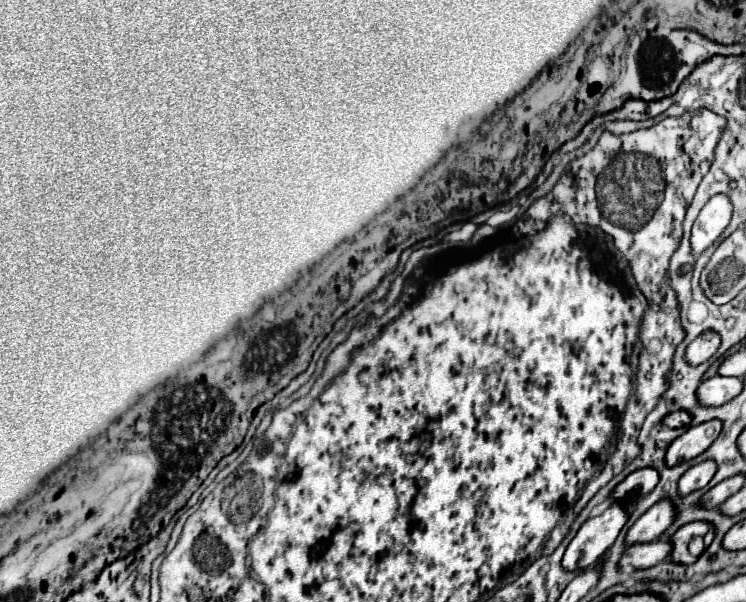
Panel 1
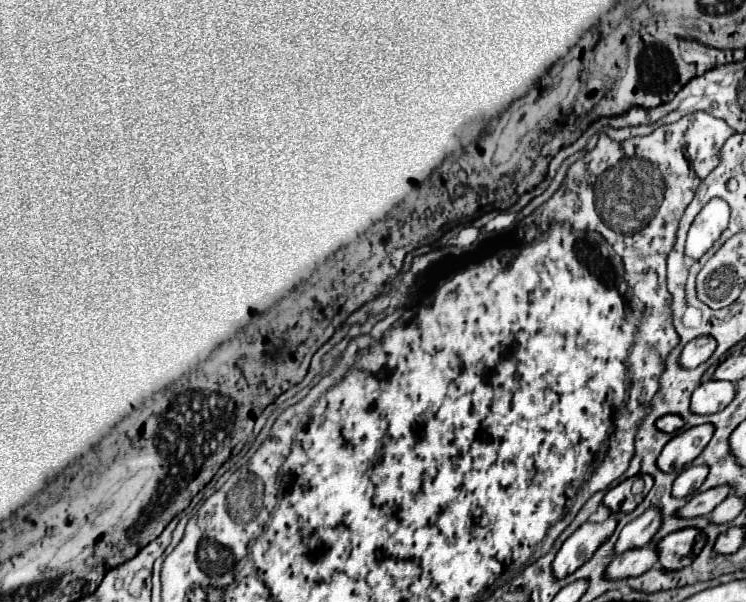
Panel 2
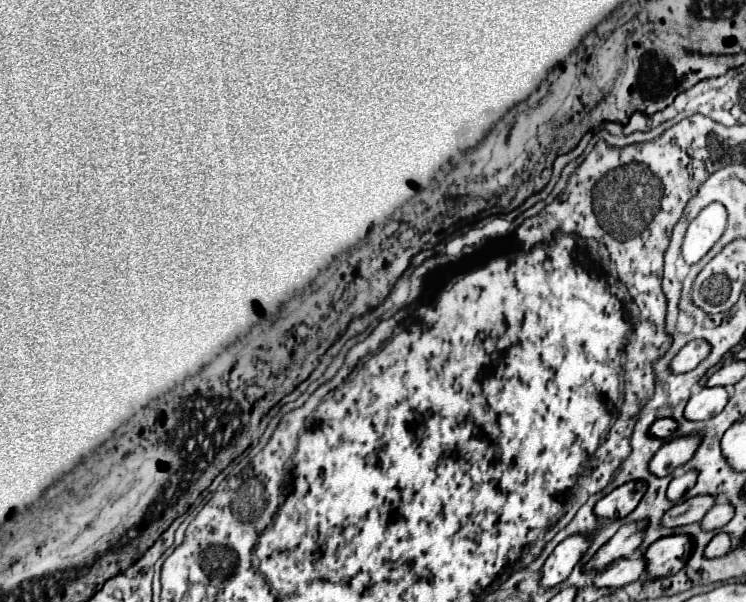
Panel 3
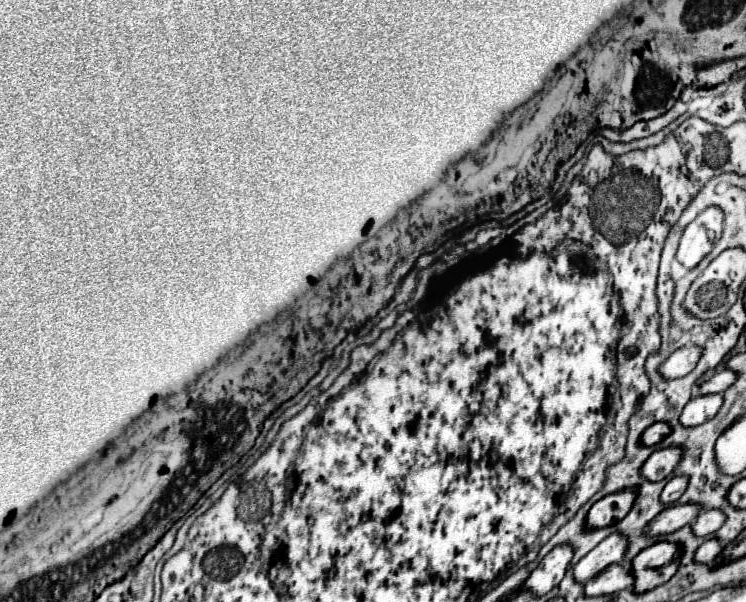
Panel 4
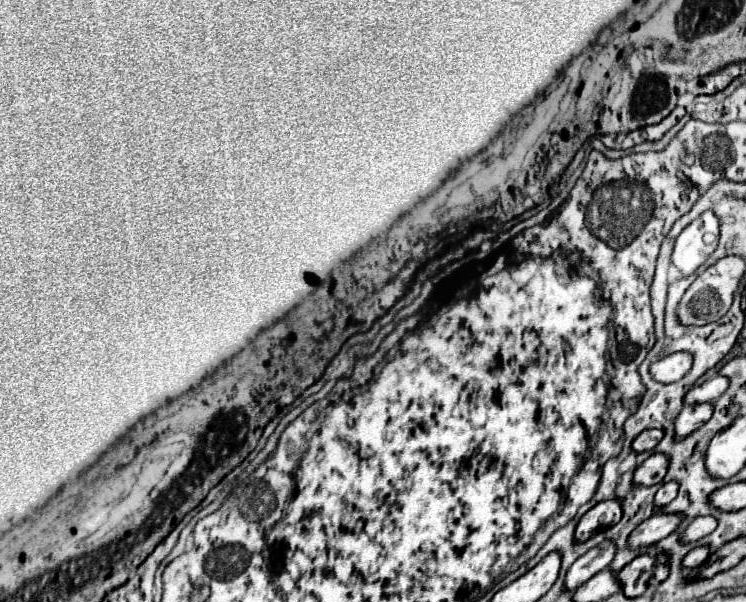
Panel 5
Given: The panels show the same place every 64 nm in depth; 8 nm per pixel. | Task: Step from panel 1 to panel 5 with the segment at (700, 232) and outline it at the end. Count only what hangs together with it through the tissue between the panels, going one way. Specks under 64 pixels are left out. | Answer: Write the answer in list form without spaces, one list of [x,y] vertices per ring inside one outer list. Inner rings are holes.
[[[712,210],[702,212],[692,224],[688,224],[676,238],[672,264],[682,270],[682,274],[692,274],[704,260],[716,250],[720,236],[720,220]]]

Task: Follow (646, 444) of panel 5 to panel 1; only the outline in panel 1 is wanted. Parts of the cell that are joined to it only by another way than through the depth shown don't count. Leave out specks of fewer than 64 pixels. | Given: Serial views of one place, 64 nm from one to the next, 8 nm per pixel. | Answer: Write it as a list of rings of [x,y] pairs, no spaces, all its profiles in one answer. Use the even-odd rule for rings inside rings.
[[[676,410],[664,418],[664,424],[670,428],[682,428],[682,426],[688,426],[690,422],[692,422],[692,416],[686,410]]]

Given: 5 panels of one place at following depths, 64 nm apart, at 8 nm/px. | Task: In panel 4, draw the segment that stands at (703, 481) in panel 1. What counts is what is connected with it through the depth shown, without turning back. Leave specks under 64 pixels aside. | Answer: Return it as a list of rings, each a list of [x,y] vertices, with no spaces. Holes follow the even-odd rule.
[[[674,476],[674,478],[664,486],[660,500],[662,500],[664,504],[674,504],[674,502],[678,502],[680,494],[682,494],[686,488],[688,488],[688,476]]]

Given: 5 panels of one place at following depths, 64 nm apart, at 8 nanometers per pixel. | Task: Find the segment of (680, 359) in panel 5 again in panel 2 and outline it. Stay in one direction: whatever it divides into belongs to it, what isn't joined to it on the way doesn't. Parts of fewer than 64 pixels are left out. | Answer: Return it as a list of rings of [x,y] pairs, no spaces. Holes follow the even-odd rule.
[[[698,336],[684,346],[680,364],[684,368],[696,368],[704,364],[714,354],[714,350],[716,350],[716,340],[712,336]]]

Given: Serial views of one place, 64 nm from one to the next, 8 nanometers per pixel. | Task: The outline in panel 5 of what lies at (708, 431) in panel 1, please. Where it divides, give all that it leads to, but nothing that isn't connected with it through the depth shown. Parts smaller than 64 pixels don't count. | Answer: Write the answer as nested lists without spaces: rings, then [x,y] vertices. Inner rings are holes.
[[[654,452],[654,454],[650,454],[650,458],[646,458],[638,466],[638,470],[634,472],[634,482],[644,484],[644,486],[660,484],[668,472],[668,466],[670,466],[670,458],[666,454]]]

